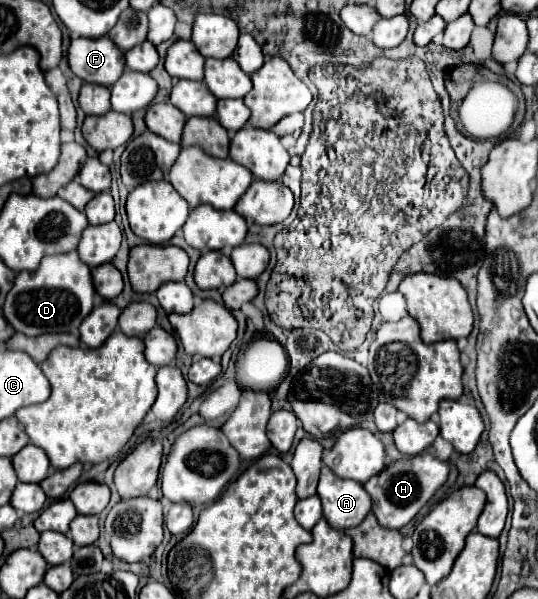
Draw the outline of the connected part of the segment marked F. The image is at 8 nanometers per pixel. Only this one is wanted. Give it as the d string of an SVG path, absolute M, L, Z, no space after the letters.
M109 36L71 40L67 60L83 82L101 86L113 86L125 70L125 54Z

